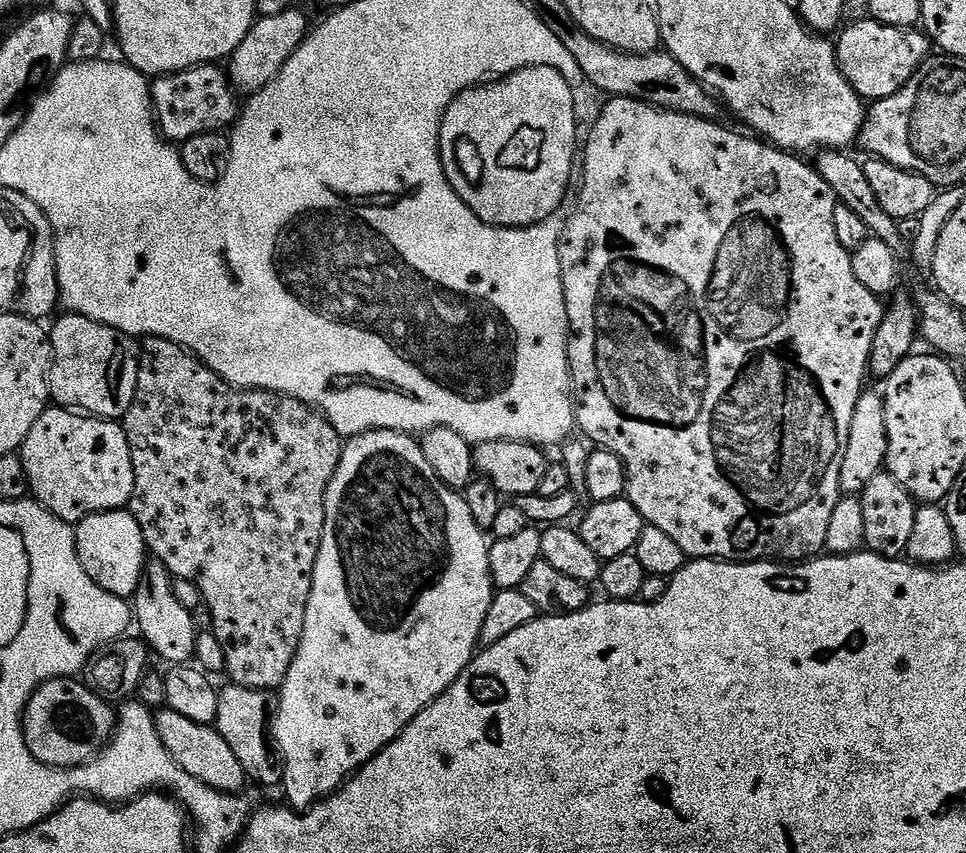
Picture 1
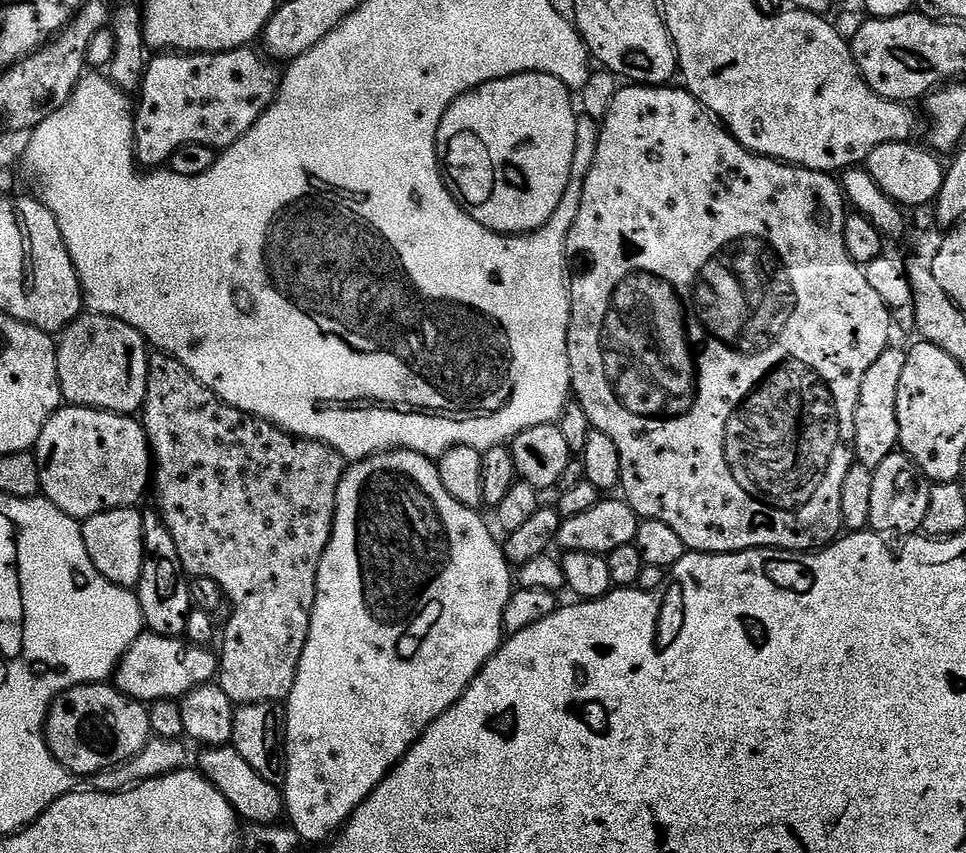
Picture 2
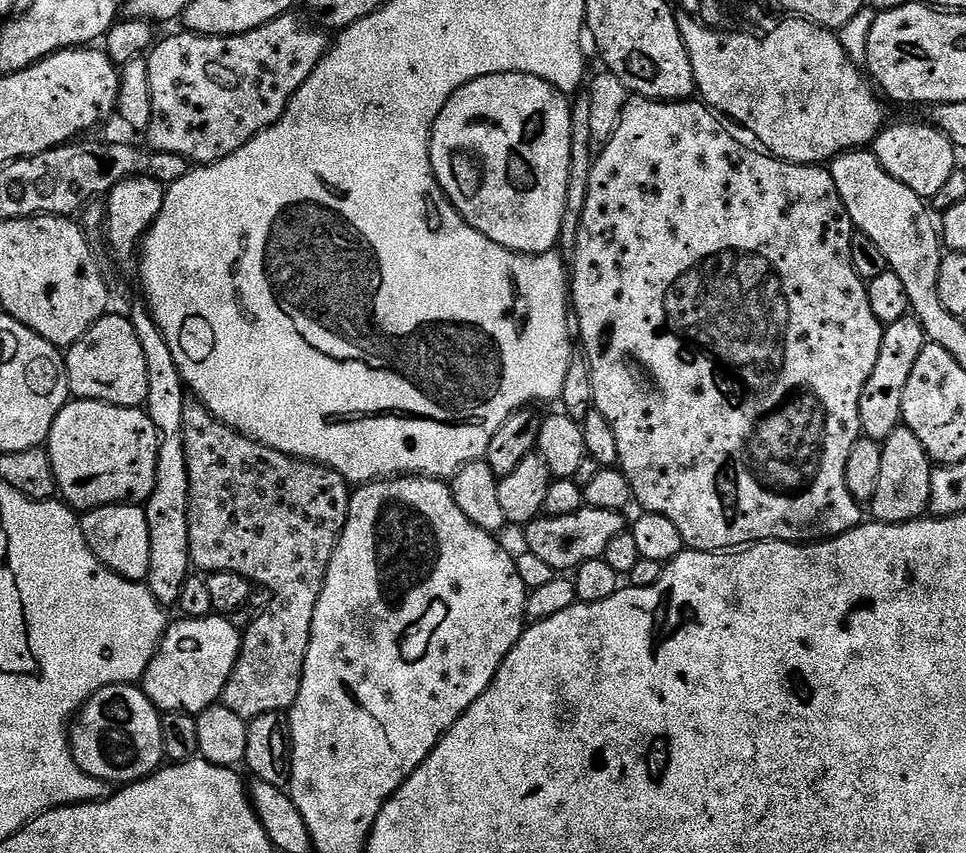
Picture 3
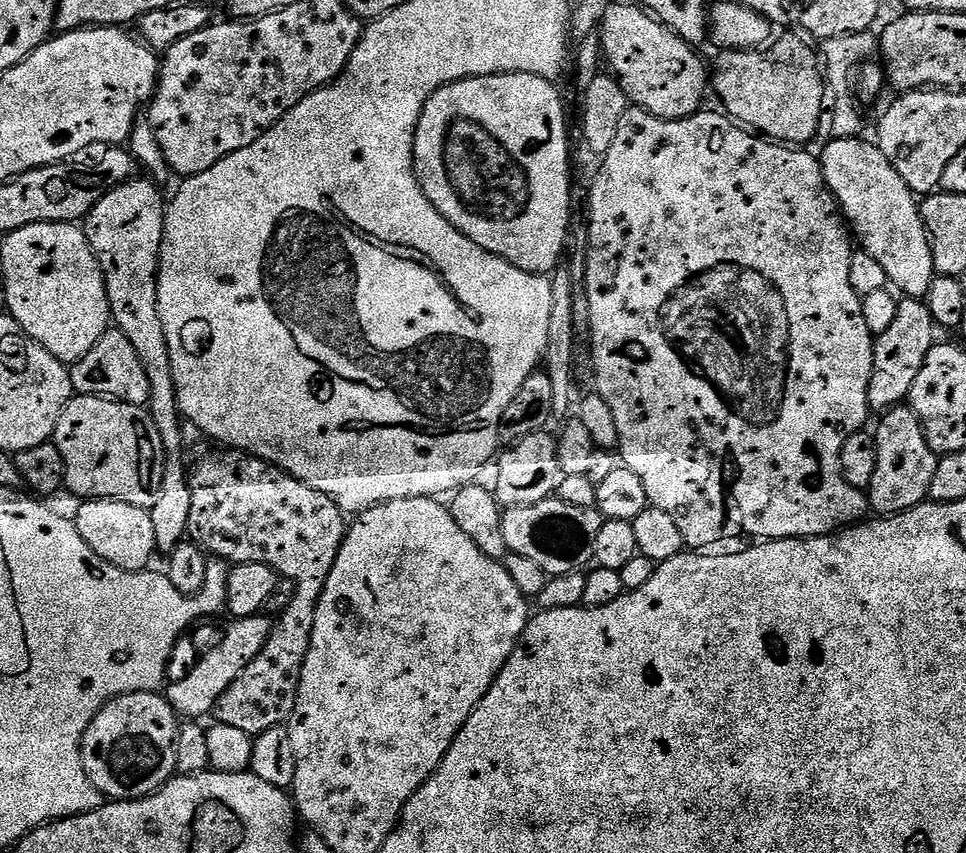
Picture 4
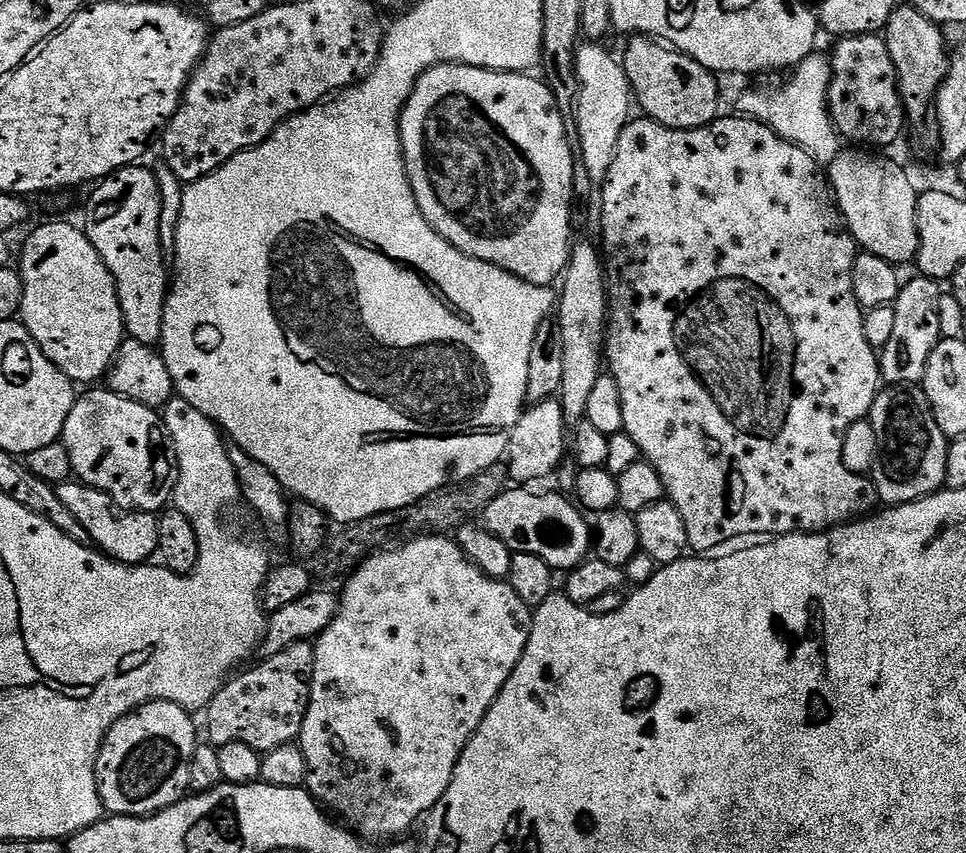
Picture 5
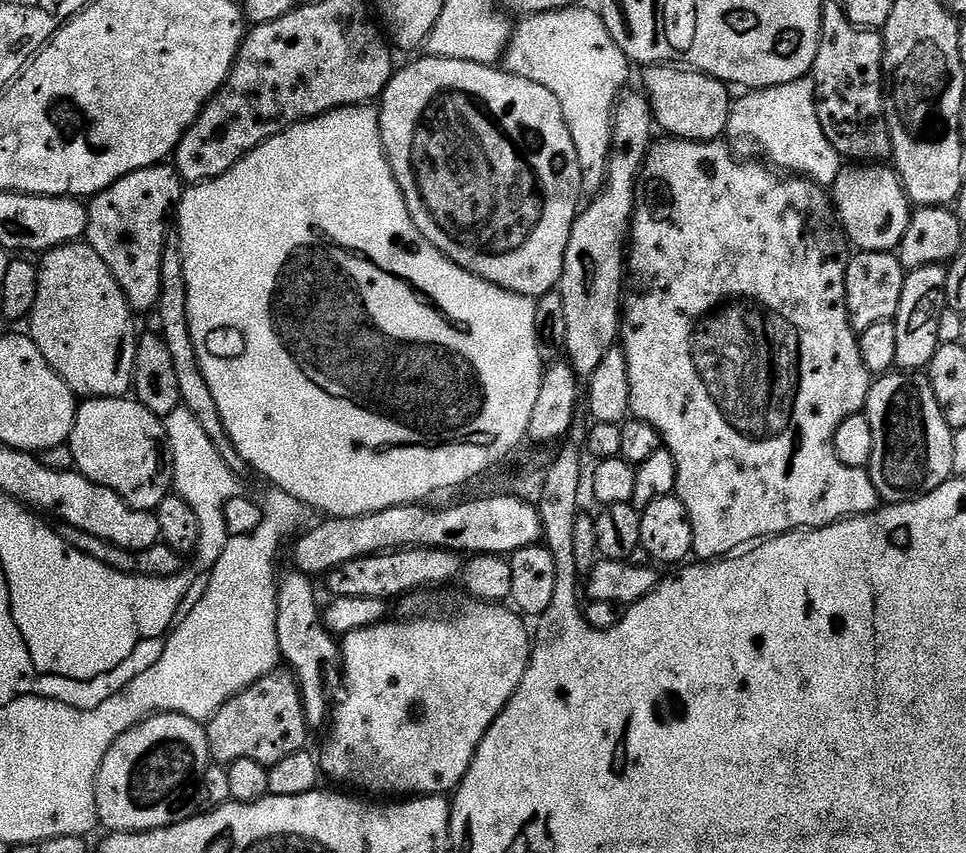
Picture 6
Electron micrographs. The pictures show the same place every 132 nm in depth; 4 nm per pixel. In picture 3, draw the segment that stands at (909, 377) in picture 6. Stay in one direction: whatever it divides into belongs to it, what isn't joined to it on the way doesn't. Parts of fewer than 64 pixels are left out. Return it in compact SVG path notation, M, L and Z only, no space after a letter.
M906 426L895 428L882 441L882 471L878 474L878 490L874 490L874 498L870 505L875 519L881 524L906 524L909 520L919 520L928 512L930 502L930 474L933 461L928 461L929 449L922 446L922 442Z

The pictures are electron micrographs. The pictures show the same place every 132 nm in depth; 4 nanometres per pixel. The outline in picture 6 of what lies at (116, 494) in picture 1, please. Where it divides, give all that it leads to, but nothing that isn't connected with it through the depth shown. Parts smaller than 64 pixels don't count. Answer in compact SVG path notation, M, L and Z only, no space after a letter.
M102 396L88 398L77 407L74 430L68 439L68 447L74 454L75 471L98 486L114 490L134 510L152 512L173 491L172 449L168 447L168 435L164 421L135 398Z

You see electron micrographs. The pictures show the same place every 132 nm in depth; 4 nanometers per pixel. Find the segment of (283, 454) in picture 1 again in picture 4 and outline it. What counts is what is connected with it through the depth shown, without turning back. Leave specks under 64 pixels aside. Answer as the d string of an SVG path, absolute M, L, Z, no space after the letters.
M216 450L190 472L192 501L188 536L191 543L204 549L209 557L235 566L246 562L262 562L276 571L285 581L296 583L296 593L284 608L284 617L278 620L273 632L258 658L246 666L244 673L222 694L214 709L217 721L238 730L246 730L253 738L261 732L287 725L298 698L298 686L302 678L302 666L310 650L310 638L314 634L314 614L324 593L326 578L334 570L338 550L346 535L346 514L326 494L306 486L298 478L284 472L277 464L253 456L250 452Z

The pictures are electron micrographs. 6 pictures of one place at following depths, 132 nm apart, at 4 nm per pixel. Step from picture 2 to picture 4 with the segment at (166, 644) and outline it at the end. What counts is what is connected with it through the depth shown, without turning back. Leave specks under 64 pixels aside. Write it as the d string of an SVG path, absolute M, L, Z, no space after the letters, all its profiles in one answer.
M268 614L241 620L233 619L231 623L228 633L181 680L176 680L173 684L171 681L167 685L168 705L181 717L204 718L200 716L206 715L207 712L209 715L222 698L222 694L226 694L226 690L230 690L232 683L244 673L246 666L250 666L250 662L254 662L254 658L262 654L274 629L274 620L271 620Z

